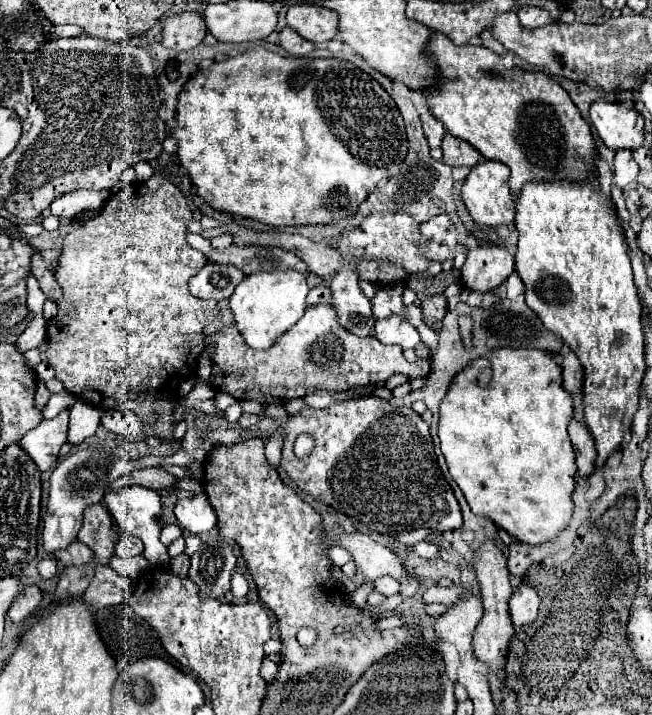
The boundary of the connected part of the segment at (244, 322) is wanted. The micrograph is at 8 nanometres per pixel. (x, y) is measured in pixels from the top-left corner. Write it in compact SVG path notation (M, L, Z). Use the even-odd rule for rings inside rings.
M296 270L254 272L246 276L230 296L230 310L234 314L234 326L242 334L244 342L254 350L266 350L290 330L306 310L306 274Z

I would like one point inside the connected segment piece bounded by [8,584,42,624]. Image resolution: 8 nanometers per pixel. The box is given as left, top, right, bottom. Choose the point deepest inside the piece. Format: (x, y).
(29, 600)

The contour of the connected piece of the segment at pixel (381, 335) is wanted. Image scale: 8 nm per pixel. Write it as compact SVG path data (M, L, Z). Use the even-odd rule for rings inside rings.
M400 316L376 320L376 338L382 344L398 344L402 350L416 348L416 344L420 342L418 330Z

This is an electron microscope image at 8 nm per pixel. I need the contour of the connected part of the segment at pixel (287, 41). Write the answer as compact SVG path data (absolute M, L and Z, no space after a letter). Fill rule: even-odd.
M284 28L280 32L280 46L292 54L292 56L306 56L308 52L314 50L314 44L310 44L308 40L304 40L300 34L296 34L292 28Z

